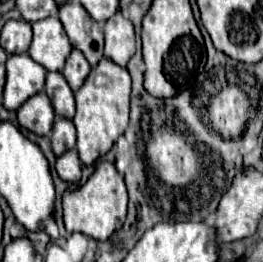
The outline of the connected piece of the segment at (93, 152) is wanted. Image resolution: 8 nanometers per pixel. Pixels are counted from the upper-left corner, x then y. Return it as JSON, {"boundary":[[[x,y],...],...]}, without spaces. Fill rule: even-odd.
{"boundary":[[[102,59],[88,75],[80,91],[76,91],[76,115],[74,125],[78,131],[78,157],[82,165],[94,165],[100,157],[104,157],[116,139],[128,127],[128,111],[130,111],[130,75],[126,69],[116,67],[110,59]]]}

